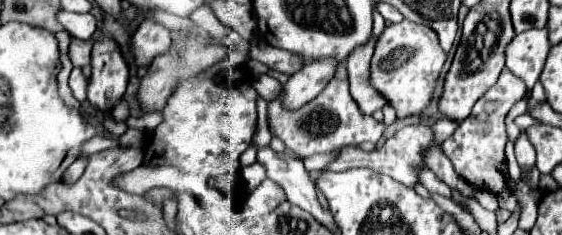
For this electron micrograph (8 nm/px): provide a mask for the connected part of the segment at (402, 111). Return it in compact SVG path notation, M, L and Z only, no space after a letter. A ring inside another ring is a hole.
M402 20L398 24L386 26L382 32L374 56L372 56L372 86L396 108L398 118L420 114L432 100L436 78L446 60L446 52L440 48L438 36L432 28Z

